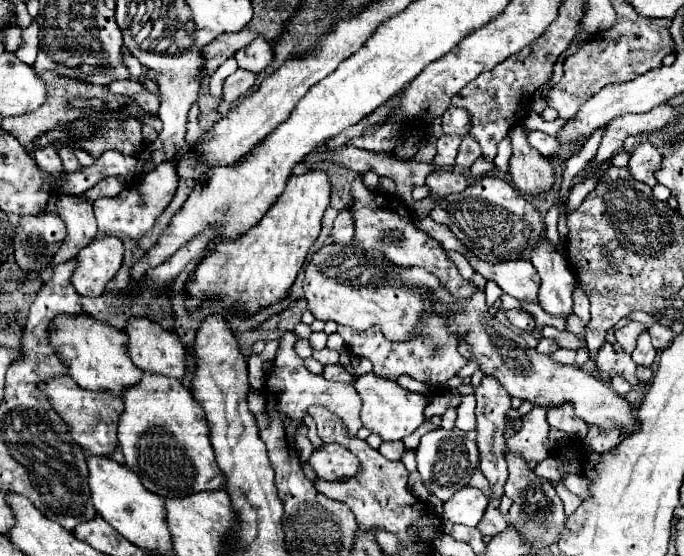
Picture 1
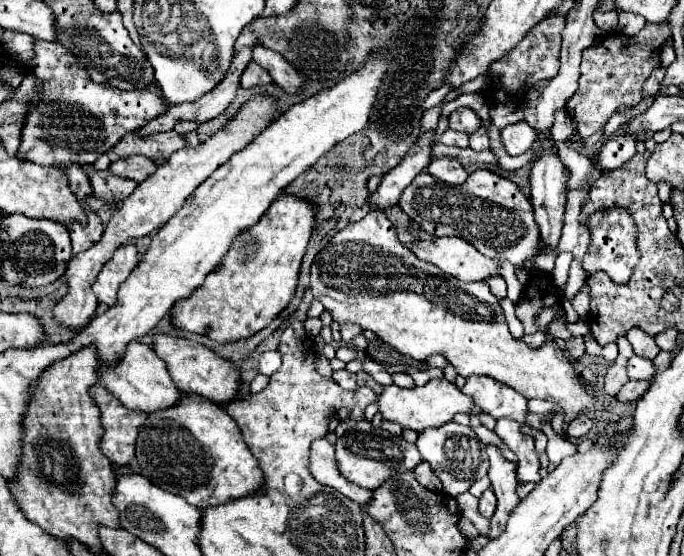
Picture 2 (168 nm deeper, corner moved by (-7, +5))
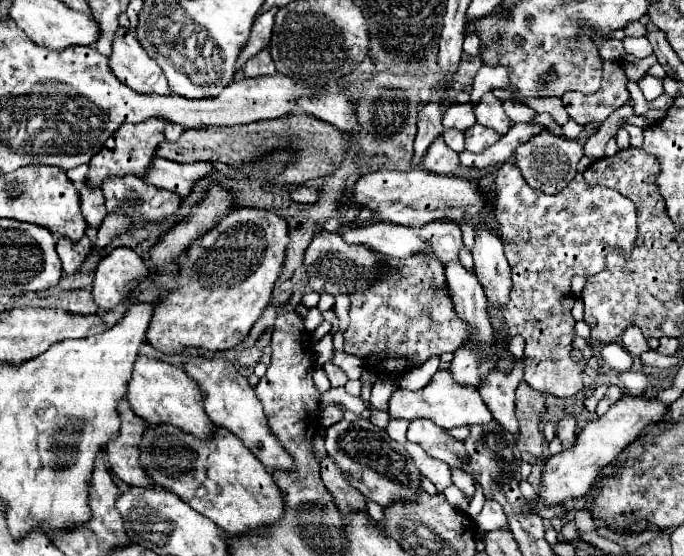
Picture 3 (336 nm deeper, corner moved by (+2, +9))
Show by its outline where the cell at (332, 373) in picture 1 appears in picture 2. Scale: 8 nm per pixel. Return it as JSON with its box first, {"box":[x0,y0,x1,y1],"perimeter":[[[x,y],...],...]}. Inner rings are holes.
{"box":[333,369,357,391],"perimeter":[[[345,369],[335,371],[335,373],[333,373],[333,381],[335,381],[337,385],[341,385],[345,391],[353,391],[353,389],[355,389],[355,385],[357,385],[355,375],[353,375],[353,373],[349,373],[349,371],[345,371]]]}

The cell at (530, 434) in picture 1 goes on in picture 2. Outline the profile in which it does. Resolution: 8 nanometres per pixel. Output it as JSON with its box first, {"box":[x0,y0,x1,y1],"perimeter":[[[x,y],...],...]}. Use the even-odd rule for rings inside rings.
{"box":[461,375,525,423],"perimeter":[[[479,375],[469,377],[461,391],[465,391],[465,395],[469,395],[477,407],[481,407],[491,417],[513,417],[519,423],[525,423],[525,397],[519,393],[509,395],[509,385],[499,383],[487,375]]]}

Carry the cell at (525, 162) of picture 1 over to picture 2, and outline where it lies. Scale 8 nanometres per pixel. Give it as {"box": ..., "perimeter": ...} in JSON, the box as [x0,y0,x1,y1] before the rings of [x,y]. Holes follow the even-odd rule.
{"box":[501,121,537,155],"perimeter":[[[525,121],[501,129],[501,143],[509,155],[523,155],[527,149],[531,149],[535,139],[537,133]]]}

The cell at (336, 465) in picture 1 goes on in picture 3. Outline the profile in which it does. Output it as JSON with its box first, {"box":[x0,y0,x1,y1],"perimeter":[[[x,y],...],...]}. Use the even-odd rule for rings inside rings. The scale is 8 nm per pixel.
{"box":[326,419,422,507],"perimeter":[[[342,419],[332,427],[328,427],[326,451],[332,459],[336,459],[336,465],[344,471],[348,483],[352,483],[352,487],[356,487],[364,497],[376,501],[382,507],[394,501],[414,499],[414,495],[422,491],[420,489],[422,473],[414,465],[410,453],[398,441],[390,439],[386,429],[372,425],[368,419],[358,419],[352,423]]]}

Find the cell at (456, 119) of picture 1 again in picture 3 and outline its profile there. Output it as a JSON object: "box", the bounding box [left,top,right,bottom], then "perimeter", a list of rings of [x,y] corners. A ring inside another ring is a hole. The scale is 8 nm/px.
{"box":[442,103,476,131],"perimeter":[[[464,103],[464,105],[452,105],[446,109],[444,117],[442,117],[442,125],[446,129],[460,129],[460,131],[466,131],[468,127],[472,127],[476,123],[476,117],[474,117],[474,107],[470,103]]]}

